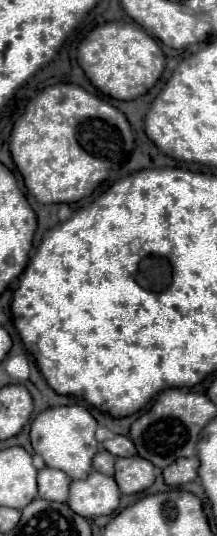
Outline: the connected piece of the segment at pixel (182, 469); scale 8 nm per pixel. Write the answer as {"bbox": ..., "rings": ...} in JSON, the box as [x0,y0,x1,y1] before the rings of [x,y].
{"bbox":[162,456,200,486],"rings":[[[196,456],[176,460],[174,464],[170,464],[170,466],[164,468],[164,472],[162,472],[164,482],[168,486],[178,486],[178,484],[192,482],[198,476],[198,466],[200,466],[200,460]]]}

